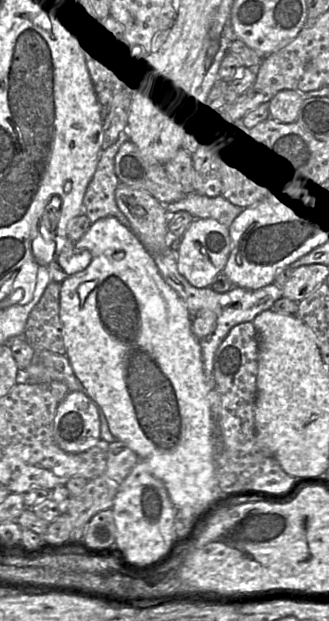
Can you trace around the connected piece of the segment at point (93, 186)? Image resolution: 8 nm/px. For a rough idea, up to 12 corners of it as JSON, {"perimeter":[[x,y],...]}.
{"perimeter":[[121,132],[102,151],[83,197],[91,224],[112,216],[131,228],[115,201],[115,156],[129,141]]}

